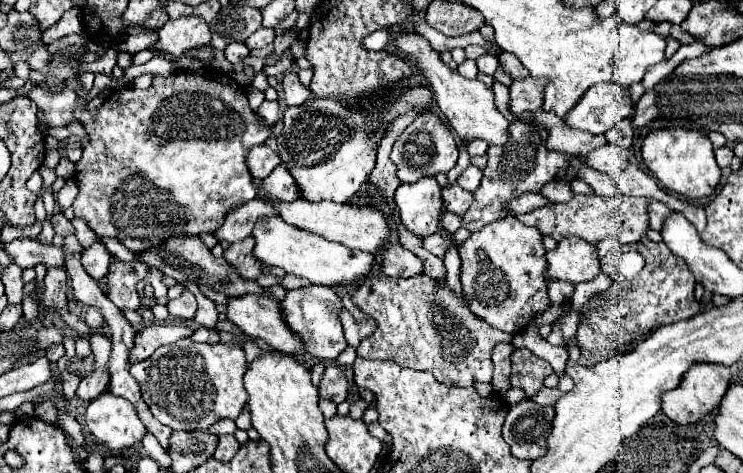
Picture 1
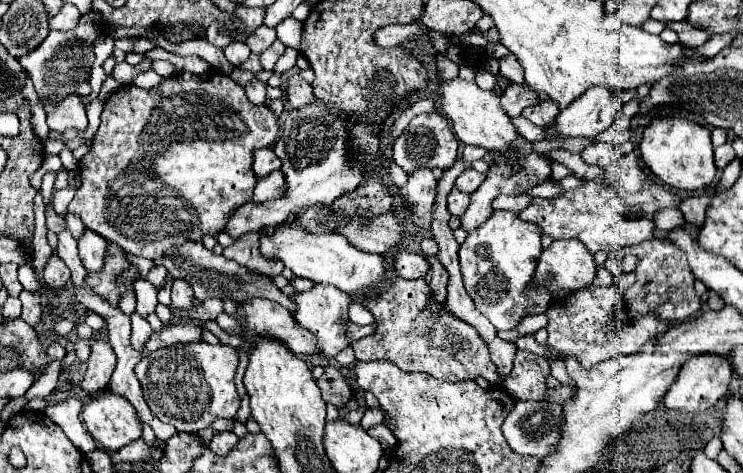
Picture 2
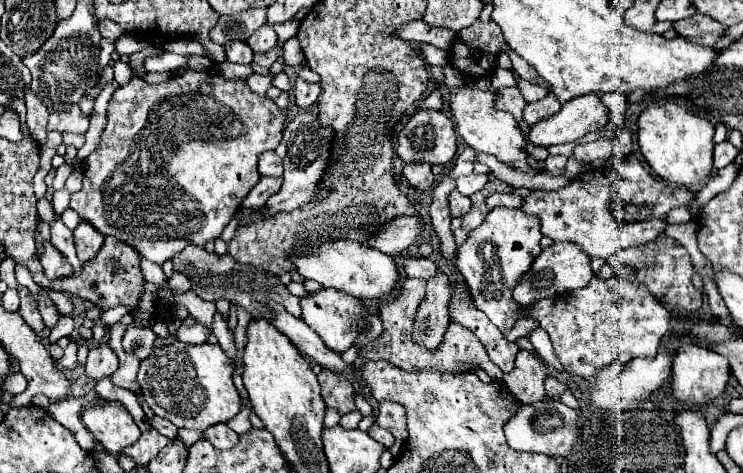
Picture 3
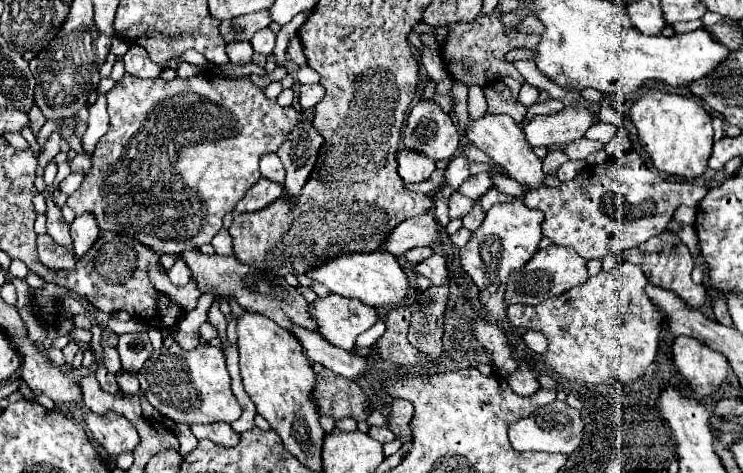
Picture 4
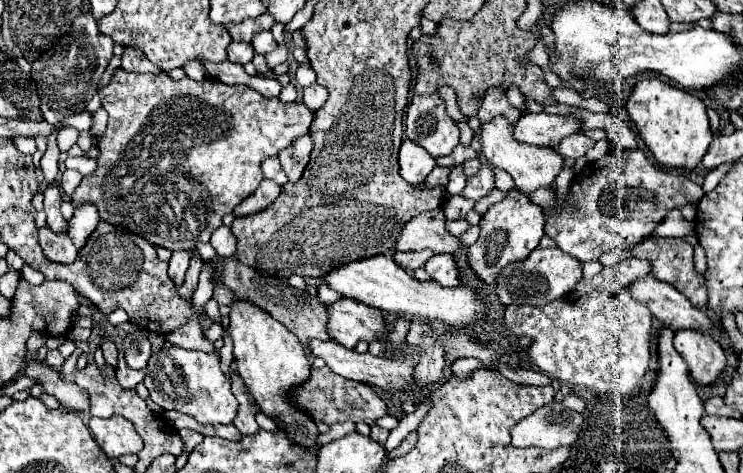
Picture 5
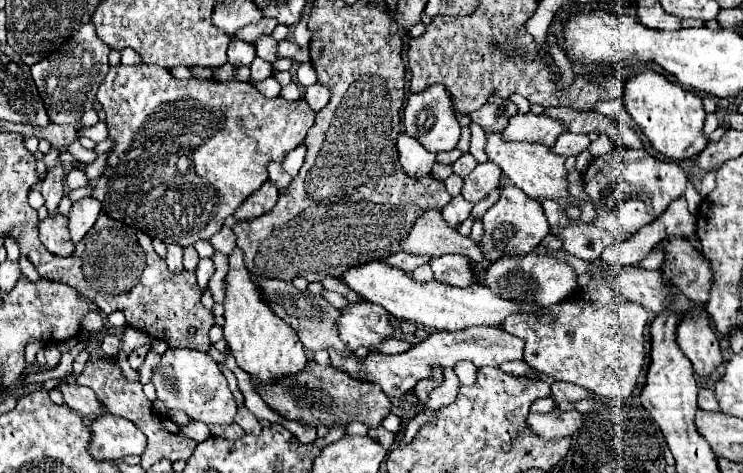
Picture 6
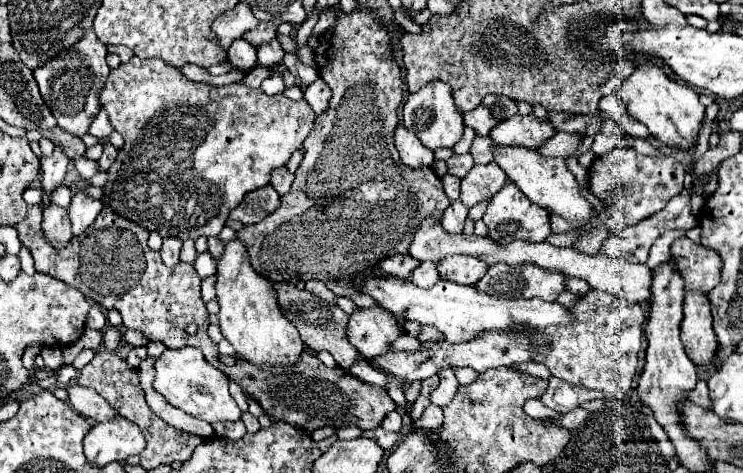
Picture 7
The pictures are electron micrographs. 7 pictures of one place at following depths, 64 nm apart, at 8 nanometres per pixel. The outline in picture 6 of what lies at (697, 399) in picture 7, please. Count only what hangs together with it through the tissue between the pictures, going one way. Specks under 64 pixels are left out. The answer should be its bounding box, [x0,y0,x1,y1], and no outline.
[698,388,720,412]

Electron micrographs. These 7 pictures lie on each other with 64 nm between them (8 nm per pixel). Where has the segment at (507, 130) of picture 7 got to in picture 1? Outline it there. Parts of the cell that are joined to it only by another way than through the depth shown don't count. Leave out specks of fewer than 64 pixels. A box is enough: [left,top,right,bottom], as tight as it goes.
[566,84,630,134]

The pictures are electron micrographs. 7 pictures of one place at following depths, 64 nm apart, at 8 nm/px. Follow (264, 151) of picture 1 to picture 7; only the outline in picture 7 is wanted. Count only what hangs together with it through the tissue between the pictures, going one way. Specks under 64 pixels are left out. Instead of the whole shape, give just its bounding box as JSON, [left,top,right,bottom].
[270,168,294,196]

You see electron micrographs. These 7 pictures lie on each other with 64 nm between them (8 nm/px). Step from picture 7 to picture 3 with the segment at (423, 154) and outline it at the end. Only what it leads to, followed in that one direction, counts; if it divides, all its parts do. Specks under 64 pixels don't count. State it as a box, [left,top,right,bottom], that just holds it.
[404,164,434,192]

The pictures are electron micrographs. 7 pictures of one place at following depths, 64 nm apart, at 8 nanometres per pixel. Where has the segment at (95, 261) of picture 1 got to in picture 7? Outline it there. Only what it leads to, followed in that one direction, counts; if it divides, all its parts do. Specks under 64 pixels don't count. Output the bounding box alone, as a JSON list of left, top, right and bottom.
[68,192,102,236]

